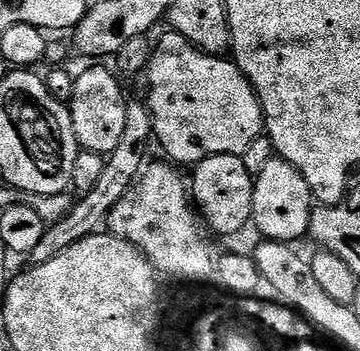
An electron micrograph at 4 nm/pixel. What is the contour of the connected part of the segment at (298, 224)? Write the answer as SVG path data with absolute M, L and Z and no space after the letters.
M275 156L271 164L263 167L253 180L252 225L257 225L262 239L271 242L300 243L301 237L309 234L309 221L315 209L315 199L307 180L290 162Z

